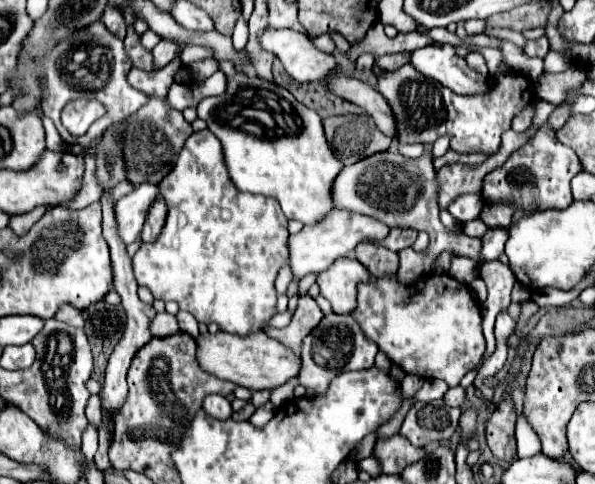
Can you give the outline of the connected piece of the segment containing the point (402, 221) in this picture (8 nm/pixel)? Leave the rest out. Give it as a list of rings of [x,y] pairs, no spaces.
[[[382,151],[374,153],[354,165],[344,167],[334,179],[332,191],[334,209],[346,209],[350,213],[362,213],[384,221],[388,227],[412,227],[416,231],[424,229],[430,235],[432,253],[430,257],[438,257],[444,249],[454,255],[464,255],[474,261],[480,261],[480,239],[466,237],[464,233],[452,235],[440,223],[440,207],[438,207],[438,179],[436,169],[430,159],[408,159],[398,151]]]

